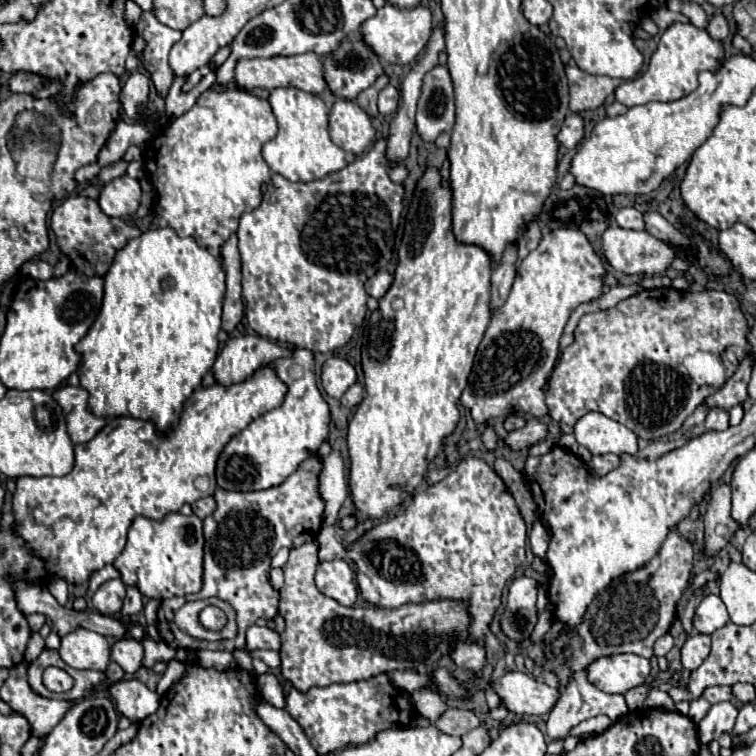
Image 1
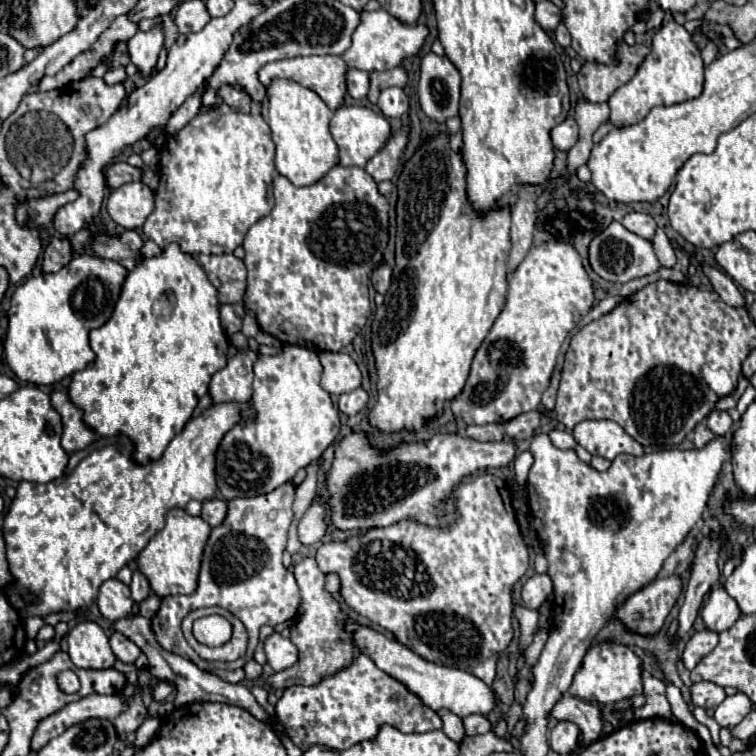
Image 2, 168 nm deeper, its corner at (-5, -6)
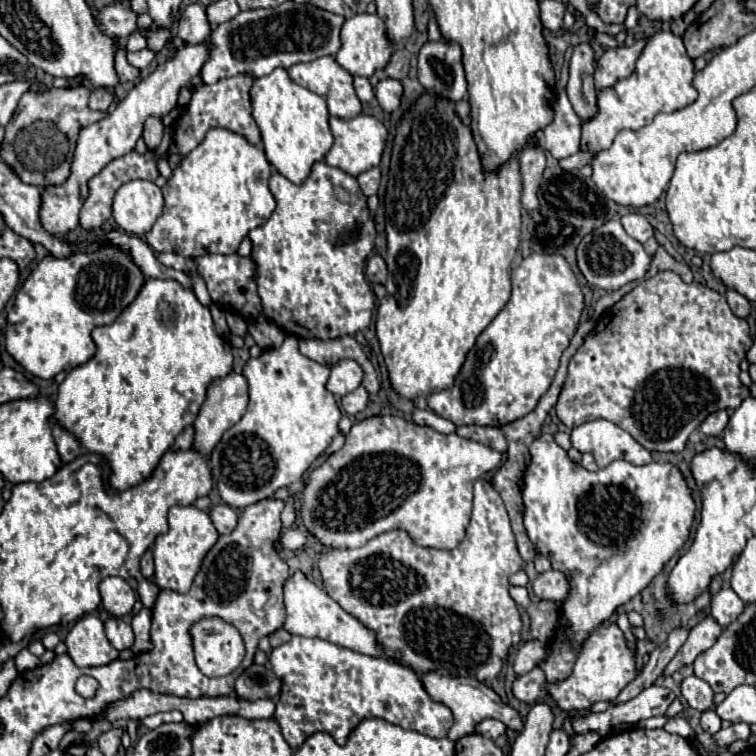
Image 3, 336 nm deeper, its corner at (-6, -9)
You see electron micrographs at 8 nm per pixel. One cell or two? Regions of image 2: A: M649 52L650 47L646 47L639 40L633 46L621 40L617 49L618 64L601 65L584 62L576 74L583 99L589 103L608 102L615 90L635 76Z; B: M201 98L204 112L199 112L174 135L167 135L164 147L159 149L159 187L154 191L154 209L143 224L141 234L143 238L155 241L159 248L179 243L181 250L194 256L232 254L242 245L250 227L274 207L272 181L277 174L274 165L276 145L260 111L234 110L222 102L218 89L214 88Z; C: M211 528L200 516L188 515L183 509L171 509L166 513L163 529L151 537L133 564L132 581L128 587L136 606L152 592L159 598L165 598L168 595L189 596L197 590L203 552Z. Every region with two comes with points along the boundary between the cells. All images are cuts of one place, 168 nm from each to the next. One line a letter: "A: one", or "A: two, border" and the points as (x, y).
A: one
B: one
C: two, border (134, 567), (143, 575), (152, 591)

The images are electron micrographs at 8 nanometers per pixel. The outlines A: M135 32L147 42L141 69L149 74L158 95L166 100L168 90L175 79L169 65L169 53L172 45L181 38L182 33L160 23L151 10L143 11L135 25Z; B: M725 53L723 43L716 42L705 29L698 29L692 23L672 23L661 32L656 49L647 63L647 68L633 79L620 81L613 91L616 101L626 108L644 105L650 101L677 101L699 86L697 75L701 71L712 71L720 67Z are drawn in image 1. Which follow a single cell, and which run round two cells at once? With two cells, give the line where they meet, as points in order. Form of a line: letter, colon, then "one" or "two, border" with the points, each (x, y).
A: one
B: one

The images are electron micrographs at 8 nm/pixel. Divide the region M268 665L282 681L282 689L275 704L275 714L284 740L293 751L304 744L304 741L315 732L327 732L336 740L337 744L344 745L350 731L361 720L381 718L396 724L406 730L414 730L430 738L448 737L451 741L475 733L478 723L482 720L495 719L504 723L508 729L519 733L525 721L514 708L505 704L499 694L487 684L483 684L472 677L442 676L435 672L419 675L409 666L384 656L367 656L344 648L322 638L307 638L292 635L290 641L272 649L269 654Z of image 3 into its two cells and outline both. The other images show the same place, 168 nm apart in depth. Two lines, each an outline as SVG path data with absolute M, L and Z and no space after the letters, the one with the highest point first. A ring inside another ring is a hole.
M292 635L290 641L272 649L269 654L268 665L282 681L282 689L275 704L275 714L284 740L288 742L293 751L304 744L304 741L315 732L327 732L336 740L337 744L344 745L350 731L361 720L368 718L381 718L396 724L406 730L414 730L430 738L445 738L448 730L454 723L452 711L448 706L435 702L426 693L421 675L414 672L409 666L384 656L367 656L344 648L332 642L323 641L322 638L307 638Z
M435 672L421 675L423 686L427 694L430 694L432 700L440 702L450 708L454 718L452 727L448 730L448 739L457 741L459 738L475 733L478 723L482 720L495 719L504 723L508 729L519 733L522 731L525 721L514 708L505 704L499 694L487 684L483 684L472 677L451 677L442 676Z

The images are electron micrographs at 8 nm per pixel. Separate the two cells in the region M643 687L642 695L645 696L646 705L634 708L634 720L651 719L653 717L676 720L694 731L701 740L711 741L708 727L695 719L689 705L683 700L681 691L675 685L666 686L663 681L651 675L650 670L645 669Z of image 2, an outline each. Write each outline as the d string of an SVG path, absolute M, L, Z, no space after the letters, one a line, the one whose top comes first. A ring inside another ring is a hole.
M650 670L643 672L643 693L646 705L634 708L634 720L651 719L659 717L661 719L675 720L671 707L666 697L666 684L651 675Z
M670 684L666 686L666 697L668 697L668 703L675 720L691 729L691 731L694 731L701 740L710 742L711 737L708 727L695 719L693 712L691 713L691 709L689 709L689 705L683 700L681 691L675 685Z

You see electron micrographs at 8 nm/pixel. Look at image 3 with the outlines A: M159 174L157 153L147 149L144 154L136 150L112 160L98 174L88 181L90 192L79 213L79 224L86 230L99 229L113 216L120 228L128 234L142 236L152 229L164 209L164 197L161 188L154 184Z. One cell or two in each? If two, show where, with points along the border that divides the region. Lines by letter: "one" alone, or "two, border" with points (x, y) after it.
A: two, border (153, 182), (148, 179), (136, 178), (124, 183), (115, 192), (113, 197), (113, 215)

